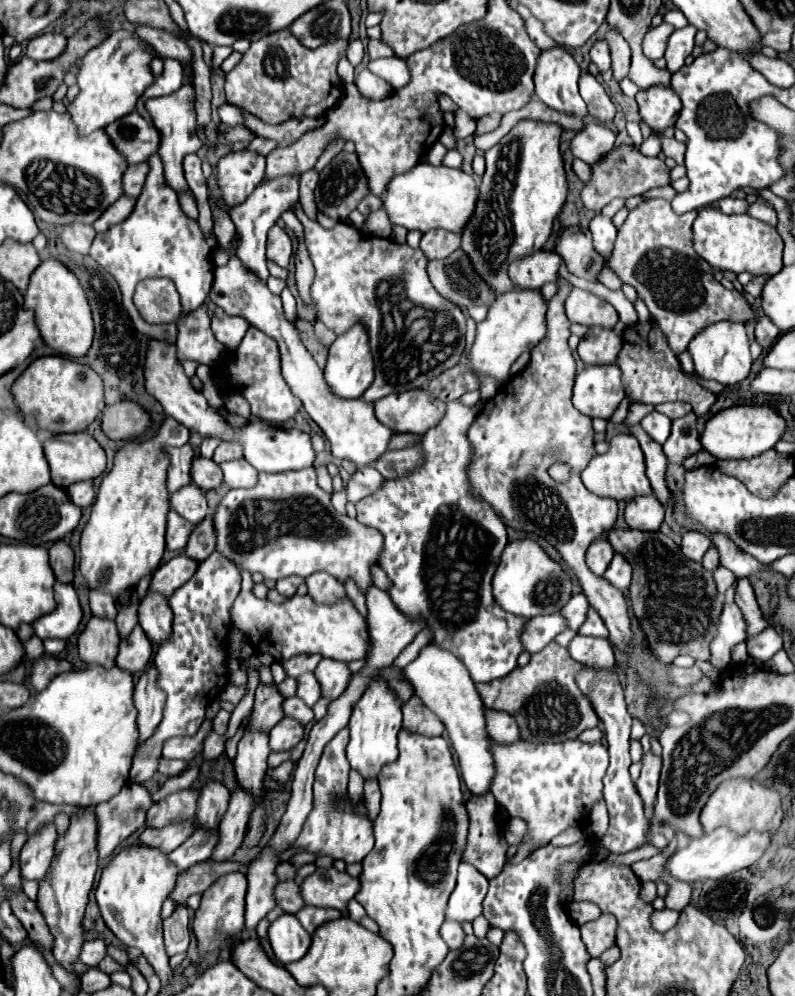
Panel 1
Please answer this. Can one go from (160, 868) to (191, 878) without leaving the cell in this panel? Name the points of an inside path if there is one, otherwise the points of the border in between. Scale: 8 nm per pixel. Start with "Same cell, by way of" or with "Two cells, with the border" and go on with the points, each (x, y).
Two cells, with the border (169, 898), (169, 894), (172, 892), (172, 889), (174, 889), (174, 885), (176, 884), (176, 879), (179, 875), (179, 872)

